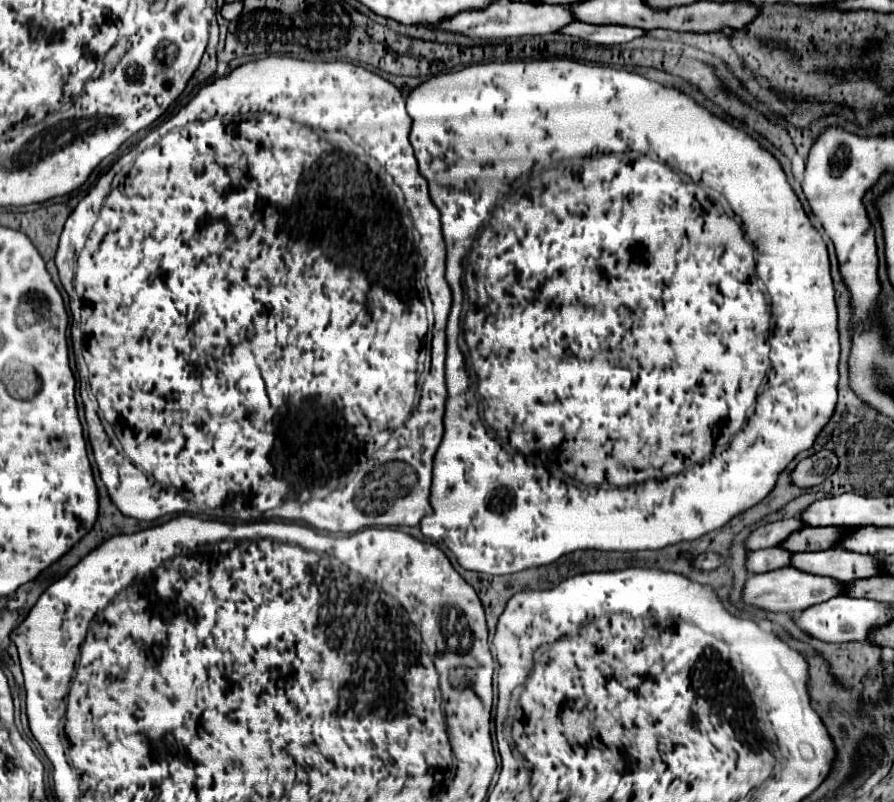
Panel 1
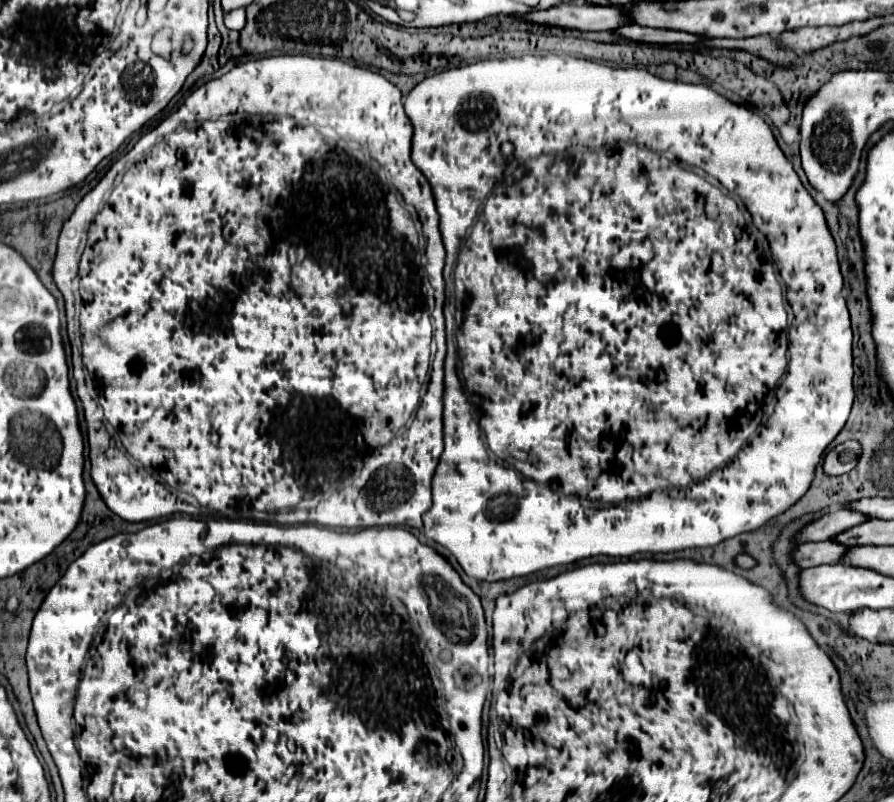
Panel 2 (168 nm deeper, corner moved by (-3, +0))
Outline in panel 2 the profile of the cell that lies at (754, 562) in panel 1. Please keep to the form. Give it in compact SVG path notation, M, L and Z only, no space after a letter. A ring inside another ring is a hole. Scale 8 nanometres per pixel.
M834 541L804 543L804 545L798 545L790 553L790 557L800 569L806 569L806 567L816 567L816 565L824 565L824 563L840 563L844 551L846 551L846 547L838 545Z

